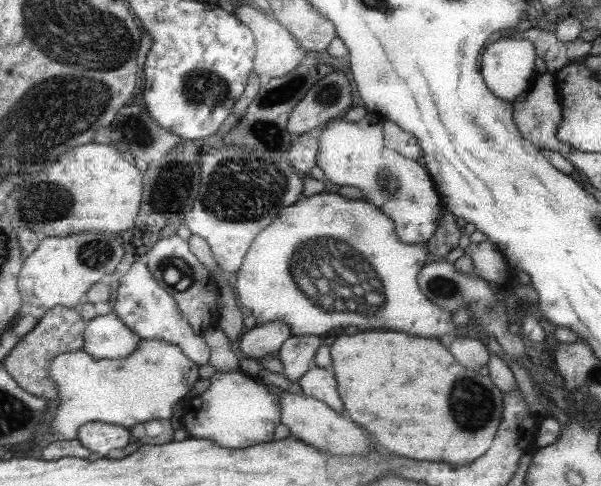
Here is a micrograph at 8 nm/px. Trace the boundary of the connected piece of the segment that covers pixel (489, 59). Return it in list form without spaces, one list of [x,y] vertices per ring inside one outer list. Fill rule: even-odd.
[[[500,37],[492,40],[487,45],[486,52],[482,53],[481,71],[482,76],[485,77],[486,84],[490,88],[490,92],[494,96],[498,96],[503,101],[515,100],[526,90],[530,91],[532,82],[534,82],[534,47],[529,40],[519,38]]]

